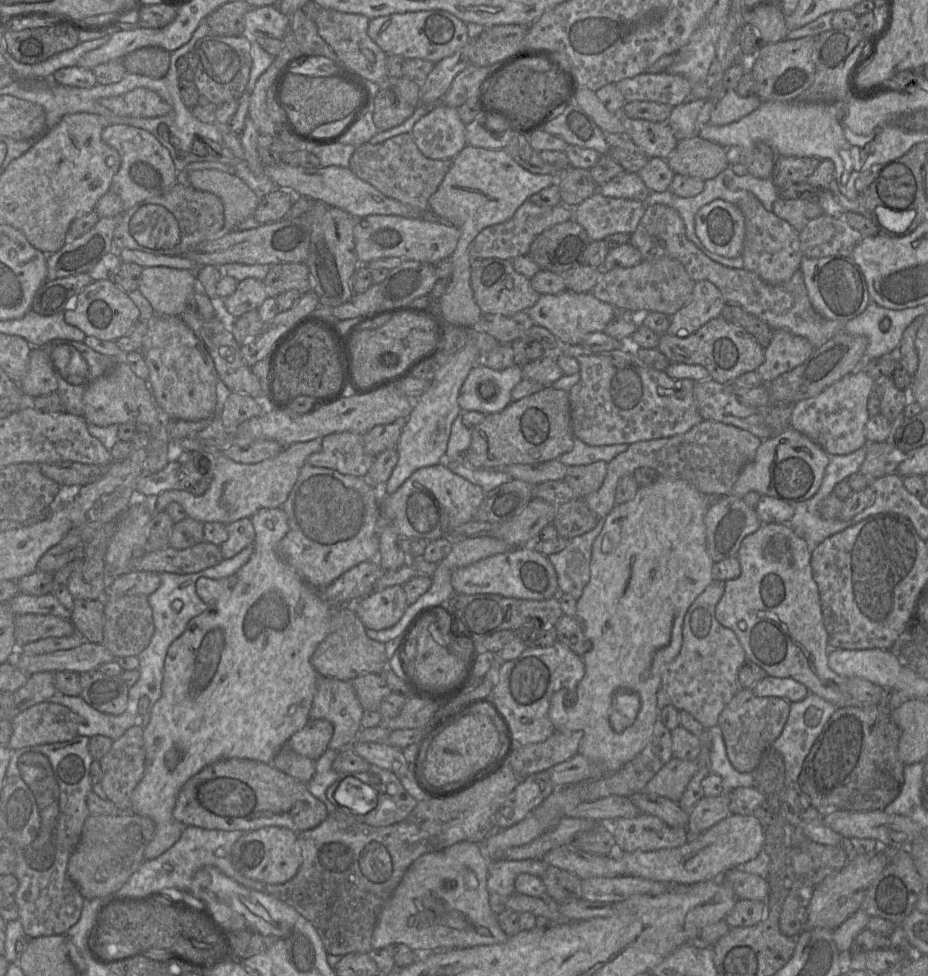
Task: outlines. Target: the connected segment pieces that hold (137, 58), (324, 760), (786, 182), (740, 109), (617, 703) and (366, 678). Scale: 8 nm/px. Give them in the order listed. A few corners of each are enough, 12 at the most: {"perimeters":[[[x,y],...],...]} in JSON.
{"perimeters":[[[137,49],[121,59],[127,73],[162,78],[170,51]],[[328,748],[316,761],[307,783],[309,792],[325,804],[338,811],[326,796],[339,778],[332,768],[337,750]],[[778,156],[771,179],[778,189],[804,183],[820,161]],[[726,90],[709,124],[723,126],[756,110],[757,95],[742,97]],[[620,687],[609,721],[616,732],[631,726],[641,708],[639,695]],[[382,674],[351,683],[364,710],[379,711],[392,692]]]}

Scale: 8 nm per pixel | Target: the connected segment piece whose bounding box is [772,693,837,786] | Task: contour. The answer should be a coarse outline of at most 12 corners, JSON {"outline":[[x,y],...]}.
{"outline":[[813,693],[790,703],[772,744],[796,786],[837,706]]}

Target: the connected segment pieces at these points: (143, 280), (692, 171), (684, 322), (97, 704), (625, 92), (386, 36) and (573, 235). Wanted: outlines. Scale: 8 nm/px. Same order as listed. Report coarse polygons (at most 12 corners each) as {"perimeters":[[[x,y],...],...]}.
{"perimeters":[[[143,268],[138,289],[155,315],[181,316],[195,271]],[[696,136],[679,141],[667,163],[706,181],[729,167],[726,149]],[[696,282],[667,333],[688,336],[720,317],[725,304],[713,283]],[[80,673],[79,696],[111,715],[126,710],[129,687],[120,676]],[[641,73],[615,83],[626,103],[676,107],[690,83],[678,74]],[[445,10],[370,19],[386,55],[437,63],[469,41]],[[572,219],[536,236],[528,256],[562,274],[590,242]]]}

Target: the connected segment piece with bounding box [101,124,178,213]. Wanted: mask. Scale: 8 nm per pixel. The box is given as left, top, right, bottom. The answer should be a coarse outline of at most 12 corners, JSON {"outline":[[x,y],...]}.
{"outline":[[105,127],[121,158],[110,191],[123,213],[178,183],[169,151],[150,132]]}

